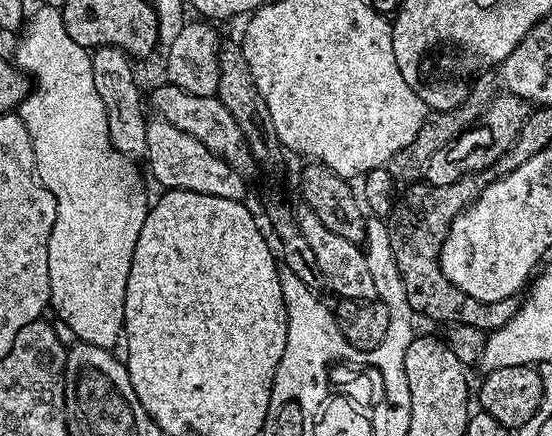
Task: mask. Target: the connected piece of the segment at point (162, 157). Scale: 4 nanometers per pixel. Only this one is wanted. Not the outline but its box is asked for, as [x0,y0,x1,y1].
[146,119,246,201]

